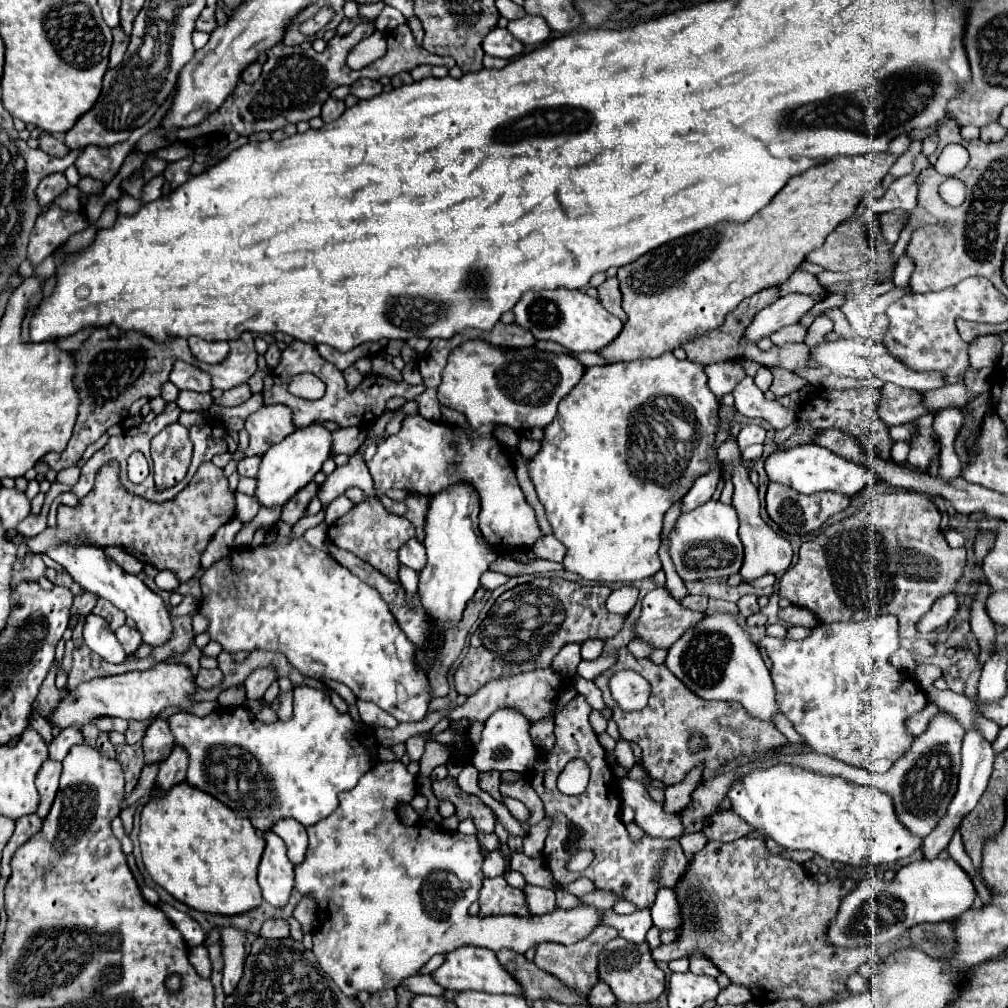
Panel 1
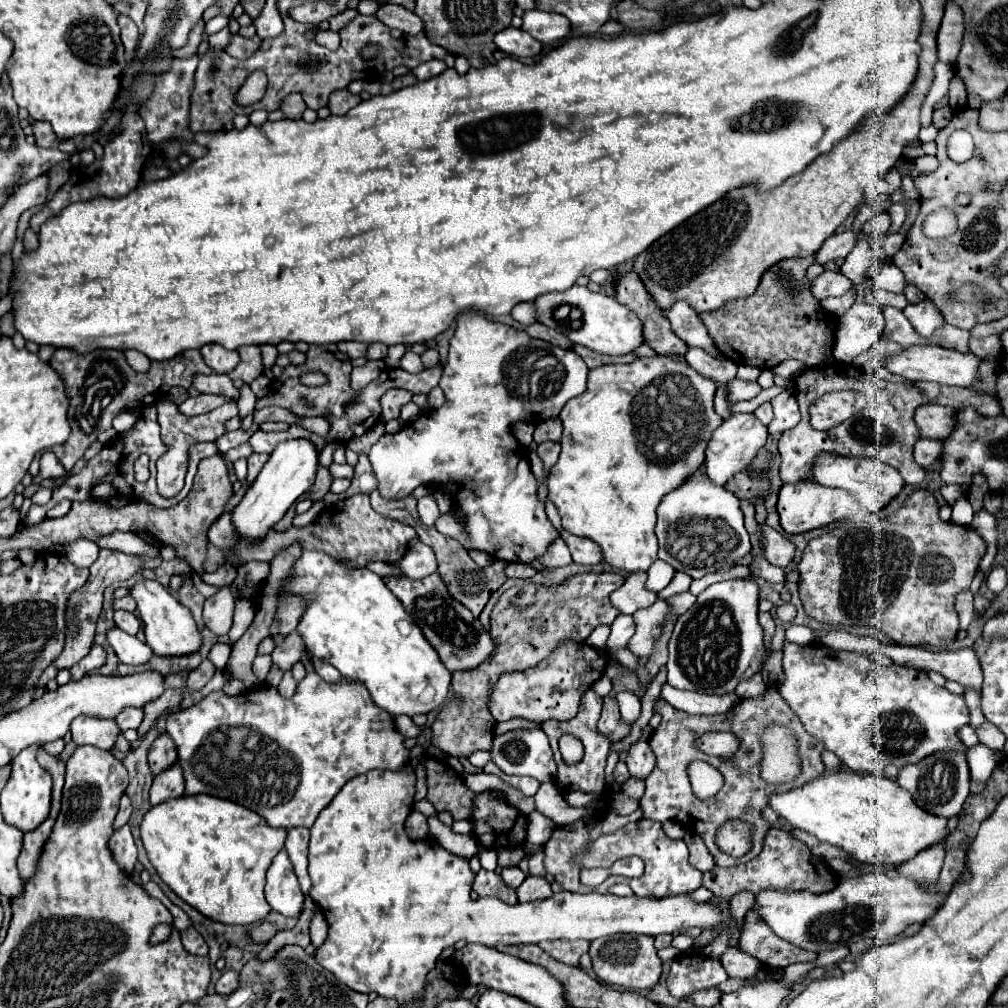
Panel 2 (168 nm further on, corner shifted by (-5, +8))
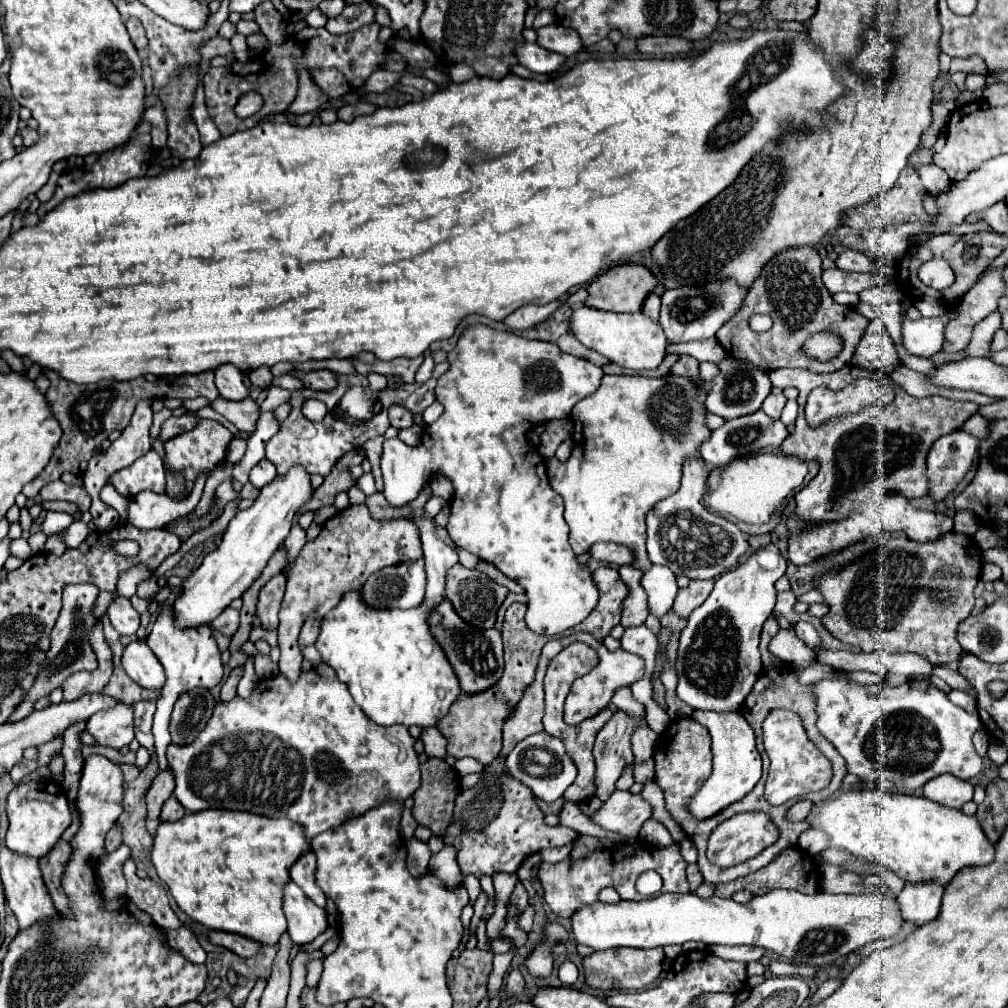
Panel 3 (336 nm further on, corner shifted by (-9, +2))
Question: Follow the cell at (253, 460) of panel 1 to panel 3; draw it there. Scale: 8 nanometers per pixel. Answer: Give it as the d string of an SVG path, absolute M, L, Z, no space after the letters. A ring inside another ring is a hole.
M263 458L253 470L251 470L249 475L249 481L255 488L263 488L265 484L269 484L269 482L273 482L273 478L277 476L277 472L275 472L275 466L267 460L267 458Z

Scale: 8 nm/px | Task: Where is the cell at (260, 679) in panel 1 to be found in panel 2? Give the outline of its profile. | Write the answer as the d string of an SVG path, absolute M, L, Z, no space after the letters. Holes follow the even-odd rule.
M291 632L283 644L275 646L275 650L271 652L271 660L273 660L273 664L275 664L277 668L281 668L281 670L291 670L291 666L293 666L295 662L305 660L303 648L305 648L303 640L299 640L297 632Z

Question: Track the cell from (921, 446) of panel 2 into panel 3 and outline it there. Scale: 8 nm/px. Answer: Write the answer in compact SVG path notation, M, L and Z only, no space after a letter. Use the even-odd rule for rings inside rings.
M955 430L937 438L927 456L927 494L941 502L945 500L957 484L963 480L971 468L975 454L979 450L979 440L963 430Z

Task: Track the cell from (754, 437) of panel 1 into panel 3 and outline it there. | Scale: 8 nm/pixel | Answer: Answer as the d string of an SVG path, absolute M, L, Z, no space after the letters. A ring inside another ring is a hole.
M771 394L771 396L767 396L767 400L763 402L763 408L761 408L761 410L763 410L767 416L771 416L771 418L779 418L785 402L787 402L787 398L785 398L783 394Z

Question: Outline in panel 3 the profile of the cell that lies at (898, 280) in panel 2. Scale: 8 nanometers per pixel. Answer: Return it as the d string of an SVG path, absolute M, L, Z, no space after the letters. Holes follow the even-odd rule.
M939 316L933 322L909 322L903 318L903 346L909 354L919 358L931 358L941 352L943 330L947 326L947 316Z

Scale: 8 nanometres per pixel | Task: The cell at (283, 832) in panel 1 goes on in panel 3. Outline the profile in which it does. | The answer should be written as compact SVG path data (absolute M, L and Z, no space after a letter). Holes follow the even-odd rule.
M309 852L303 858L299 858L295 862L295 866L291 868L291 878L293 882L321 908L325 908L327 896L323 894L323 890L315 884L315 870L317 870L317 862L315 862L315 854Z

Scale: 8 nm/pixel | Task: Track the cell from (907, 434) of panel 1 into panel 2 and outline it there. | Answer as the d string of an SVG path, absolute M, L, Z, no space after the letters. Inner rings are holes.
M923 404L915 410L915 424L919 428L921 438L941 440L945 438L953 428L955 410L947 406L935 406L935 404Z

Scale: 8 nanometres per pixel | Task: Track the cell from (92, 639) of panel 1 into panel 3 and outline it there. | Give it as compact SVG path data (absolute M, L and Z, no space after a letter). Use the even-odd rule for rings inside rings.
M141 640L131 642L123 652L123 668L133 682L149 690L161 690L165 686L165 672L159 666L155 654Z

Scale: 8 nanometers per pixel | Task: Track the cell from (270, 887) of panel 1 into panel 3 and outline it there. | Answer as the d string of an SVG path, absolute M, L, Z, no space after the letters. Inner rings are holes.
M289 882L285 886L283 910L285 910L287 922L289 922L287 932L289 932L291 940L299 946L313 942L329 926L327 912L323 908L315 906L295 882Z

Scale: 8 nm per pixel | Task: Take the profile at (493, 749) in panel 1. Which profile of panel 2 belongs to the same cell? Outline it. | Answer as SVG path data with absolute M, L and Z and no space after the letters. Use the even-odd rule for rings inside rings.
M509 730L505 734L495 734L491 750L479 750L479 752L473 752L469 756L469 762L473 762L473 766L477 766L477 768L483 768L489 760L495 762L505 774L533 776L539 782L553 780L555 772L557 772L549 740L547 740L545 732L541 732L541 730L539 730L539 734L531 732L531 730Z

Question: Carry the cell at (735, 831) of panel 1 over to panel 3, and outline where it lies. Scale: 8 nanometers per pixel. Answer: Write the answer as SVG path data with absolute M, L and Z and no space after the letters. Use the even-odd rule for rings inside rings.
M799 800L797 804L793 804L791 808L789 808L789 812L787 812L787 818L789 820L805 820L807 816L809 816L809 812L811 812L811 802L809 800Z

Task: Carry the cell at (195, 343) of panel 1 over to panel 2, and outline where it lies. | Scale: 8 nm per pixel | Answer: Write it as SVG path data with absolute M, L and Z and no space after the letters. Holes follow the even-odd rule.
M207 344L199 348L207 366L211 366L217 374L227 374L231 368L239 364L239 354L235 350L227 350L221 344Z

